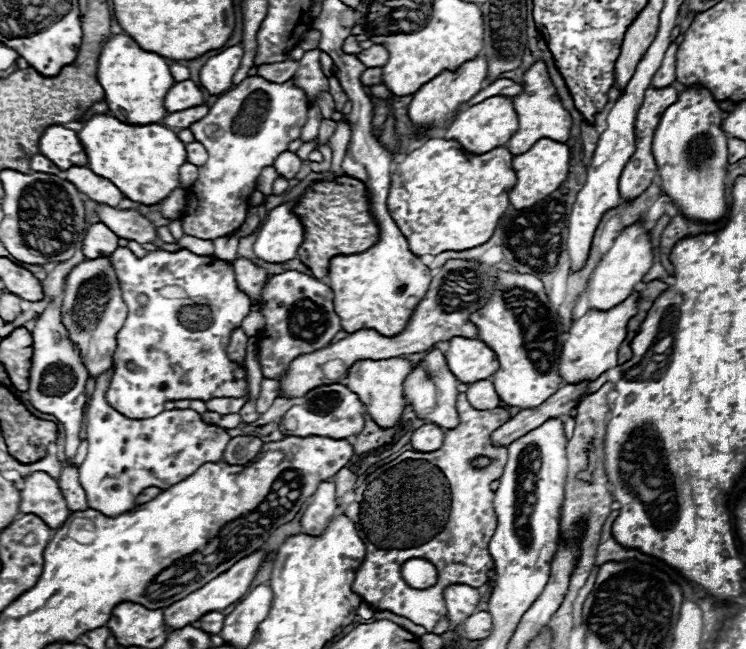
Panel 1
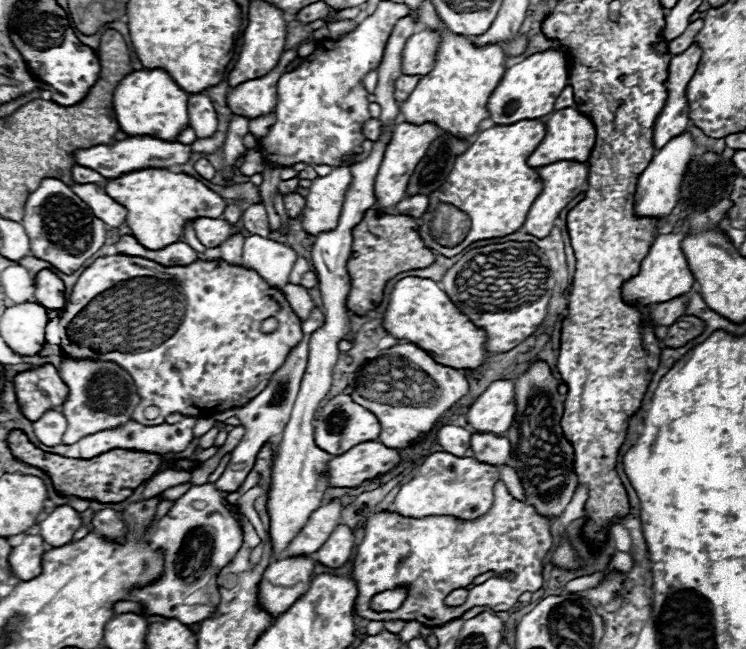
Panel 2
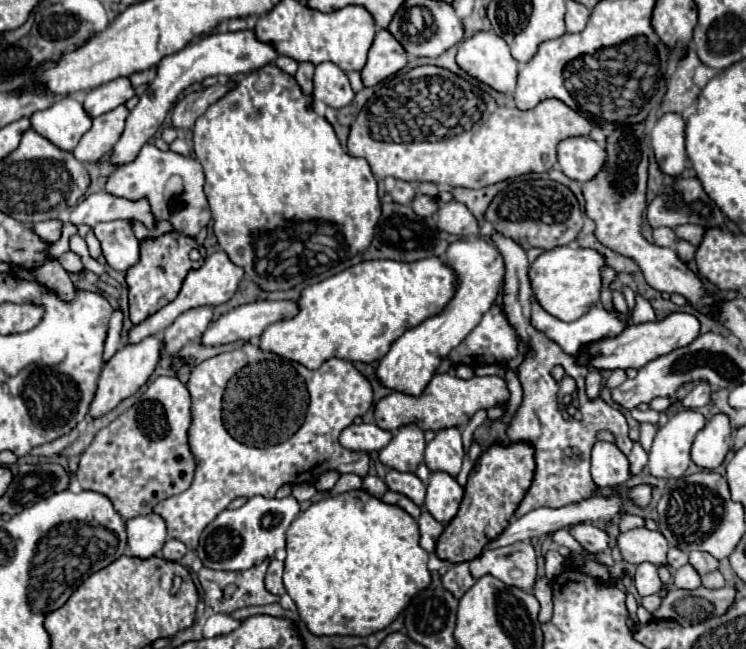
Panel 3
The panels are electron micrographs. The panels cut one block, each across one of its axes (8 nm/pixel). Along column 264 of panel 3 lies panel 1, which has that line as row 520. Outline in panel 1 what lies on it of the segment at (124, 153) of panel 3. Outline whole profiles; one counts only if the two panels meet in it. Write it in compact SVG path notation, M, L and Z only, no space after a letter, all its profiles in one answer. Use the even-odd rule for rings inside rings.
M32 472L24 478L20 490L20 512L42 518L54 530L58 530L70 516L58 482L46 472Z

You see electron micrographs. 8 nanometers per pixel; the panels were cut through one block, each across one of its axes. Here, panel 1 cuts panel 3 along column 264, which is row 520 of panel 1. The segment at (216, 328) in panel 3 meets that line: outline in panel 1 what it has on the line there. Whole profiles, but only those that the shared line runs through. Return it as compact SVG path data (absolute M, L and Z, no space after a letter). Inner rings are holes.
M320 482L318 490L312 494L306 512L302 514L302 528L306 534L320 536L328 526L328 520L336 514L336 488L334 482Z

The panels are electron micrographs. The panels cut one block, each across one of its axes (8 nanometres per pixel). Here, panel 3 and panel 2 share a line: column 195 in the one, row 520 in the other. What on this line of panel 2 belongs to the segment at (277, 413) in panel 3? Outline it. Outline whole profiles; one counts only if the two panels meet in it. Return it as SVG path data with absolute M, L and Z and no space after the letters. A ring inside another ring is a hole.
M498 482L494 486L494 504L490 508L490 512L478 520L472 522L460 522L452 516L428 516L428 518L402 518L396 512L382 512L382 514L372 514L366 522L366 536L362 540L362 544L358 546L356 558L354 558L354 572L352 576L356 578L356 586L358 586L358 598L354 604L354 610L358 616L366 618L366 620L418 620L430 628L440 626L448 620L460 618L466 610L474 608L474 606L490 606L494 612L502 612L502 610L510 610L516 602L518 596L524 592L536 592L542 588L542 572L544 572L544 558L552 548L552 534L550 534L550 522L548 518L540 518L540 514L536 514L534 506L528 506L520 500L516 500L504 482ZM506 570L516 572L516 580L502 580L502 578L490 578L486 584L478 584L474 588L470 588L468 600L462 606L450 608L444 604L444 598L456 590L456 588L464 588L470 586L472 580L484 572L496 572L502 574ZM398 586L406 586L410 588L410 596L402 602L402 606L394 612L374 612L368 606L368 600L376 594L382 592L386 588L398 588Z

